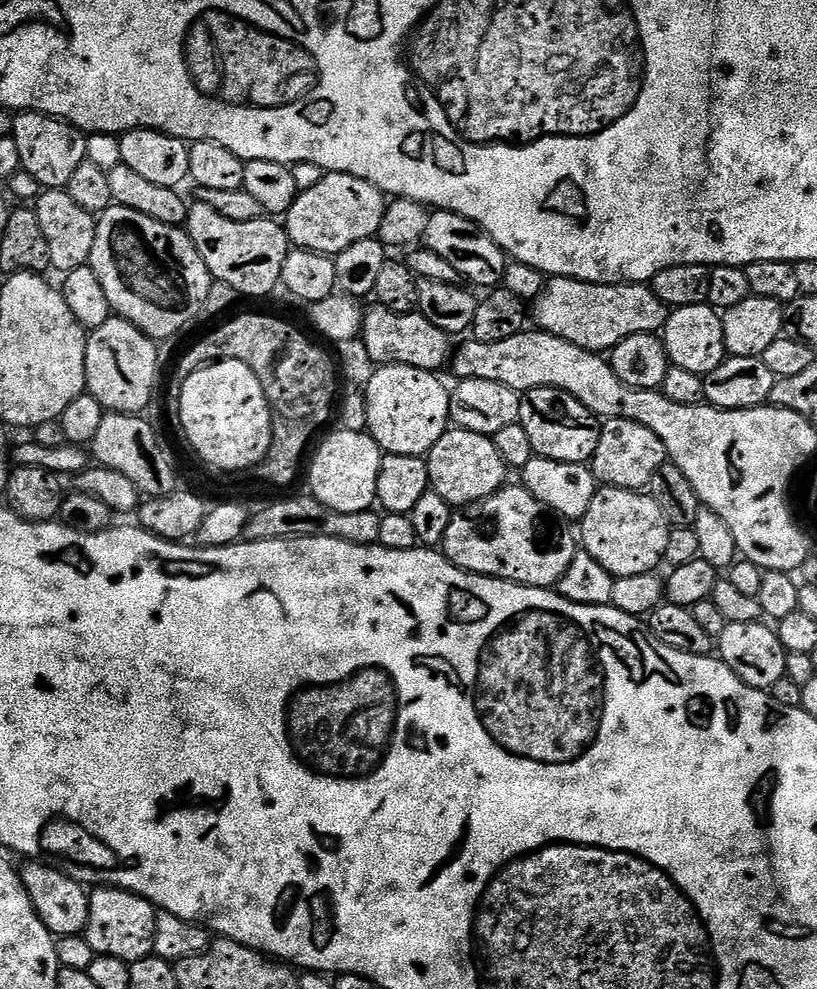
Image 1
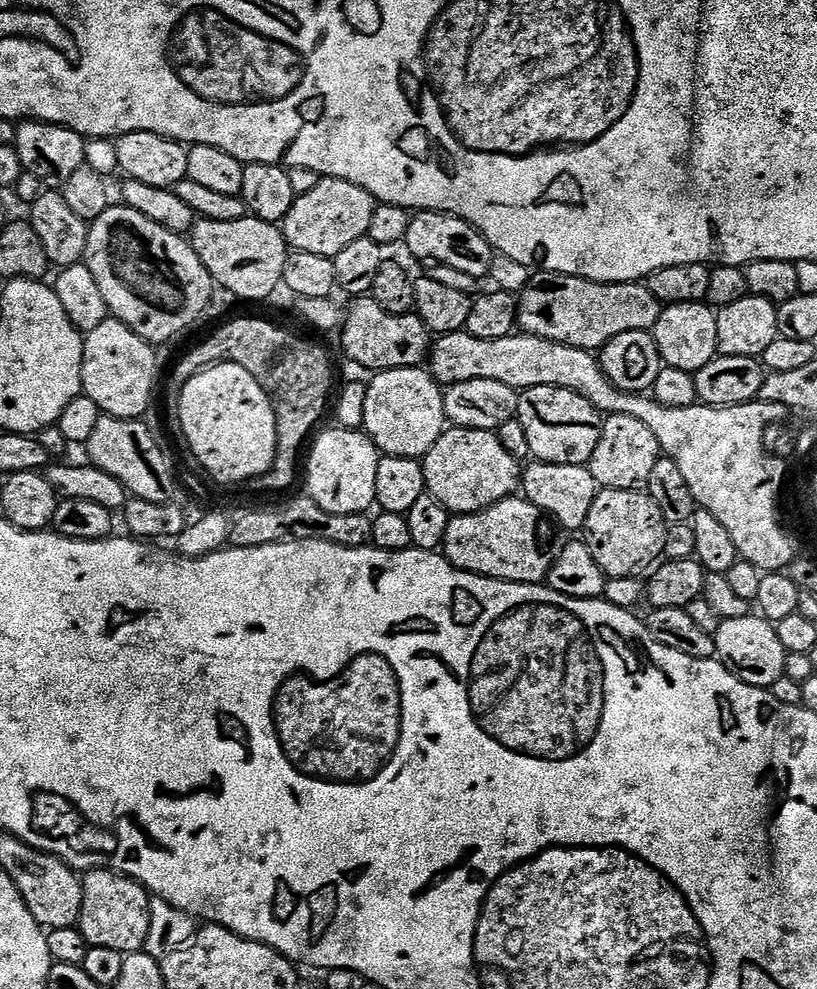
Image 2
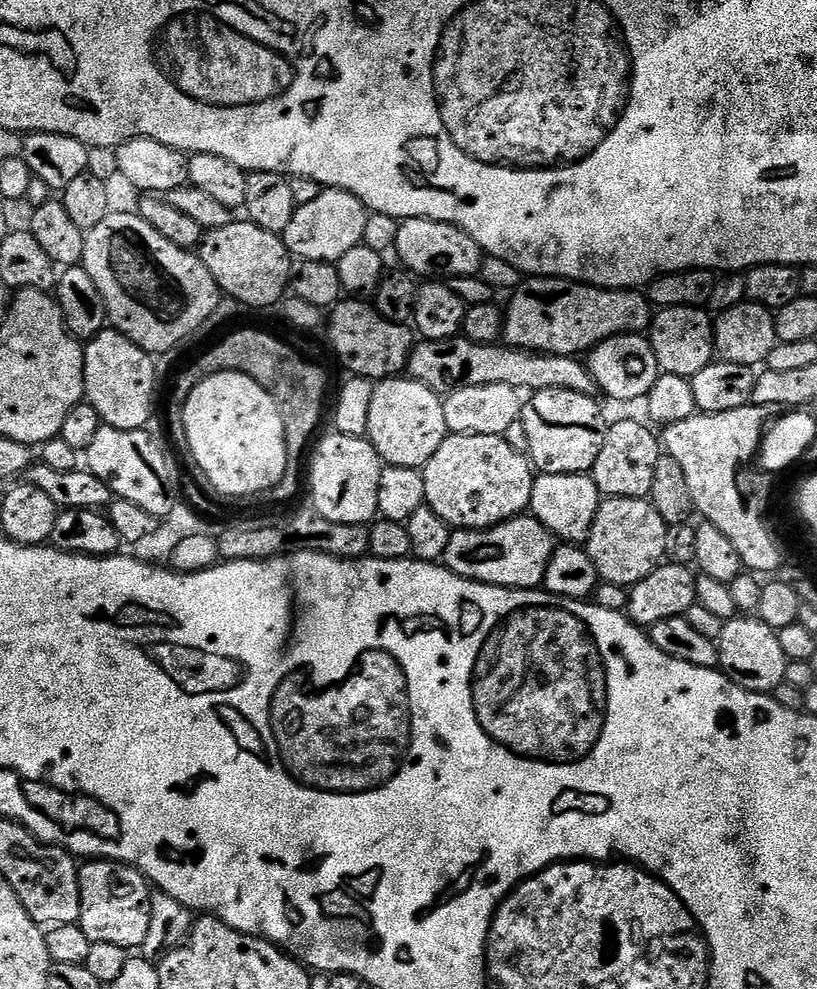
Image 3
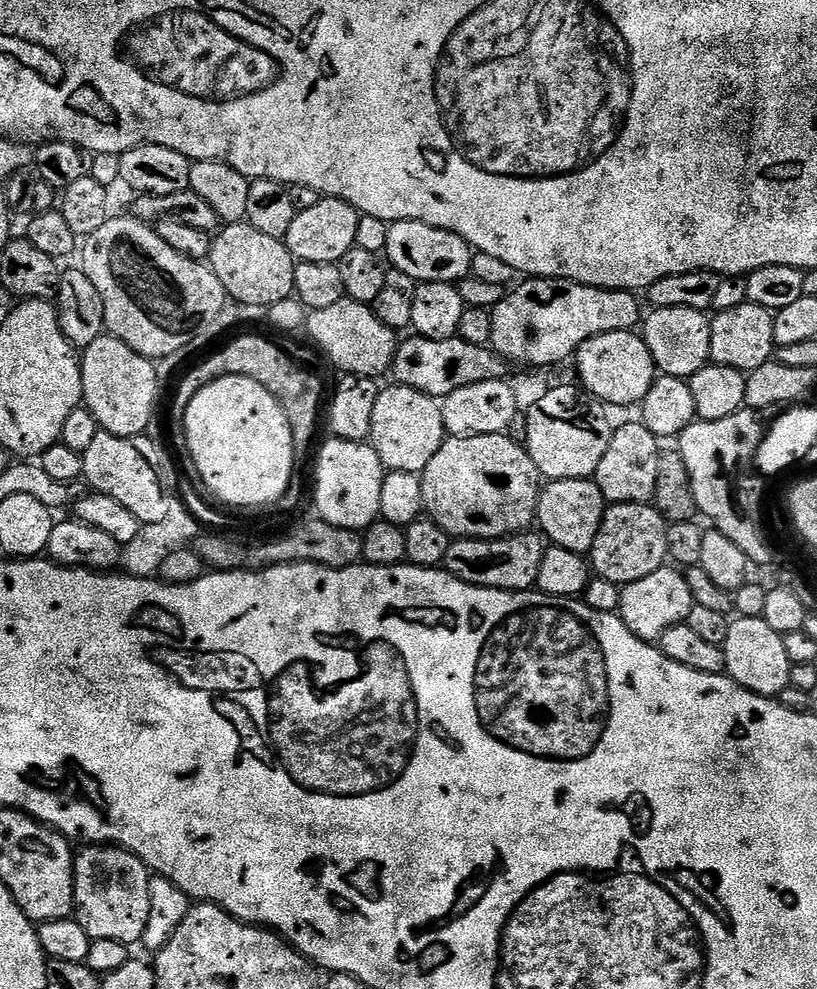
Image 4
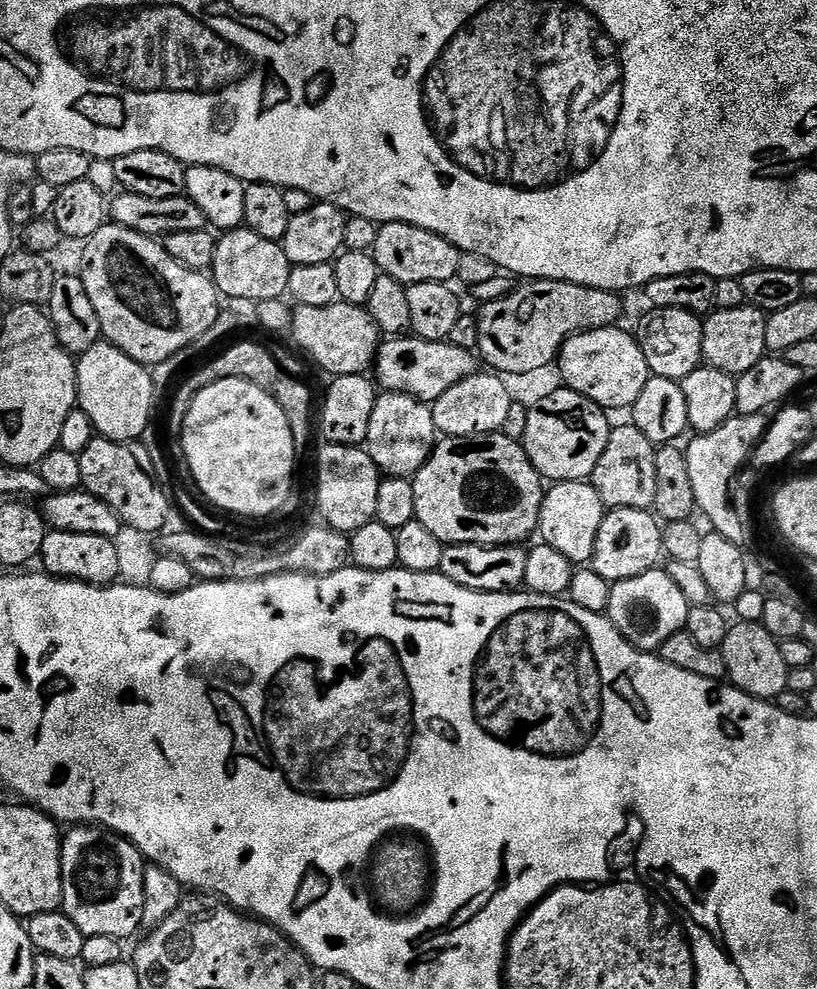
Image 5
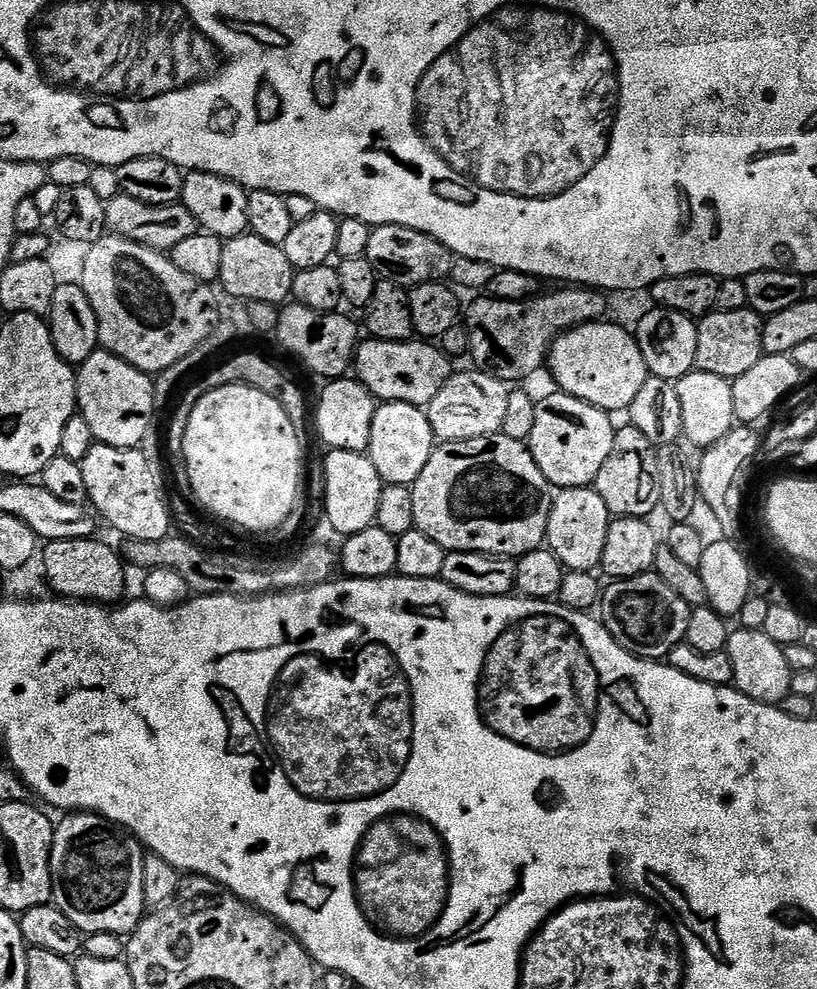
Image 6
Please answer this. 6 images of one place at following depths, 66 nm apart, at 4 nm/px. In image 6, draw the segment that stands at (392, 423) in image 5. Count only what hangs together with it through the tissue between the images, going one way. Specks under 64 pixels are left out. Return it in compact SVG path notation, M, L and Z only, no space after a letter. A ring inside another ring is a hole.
M390 400L377 407L366 455L374 462L374 470L378 470L378 474L385 484L411 486L418 478L418 474L422 474L426 462L430 462L430 454L437 443L425 409L410 406L406 402Z

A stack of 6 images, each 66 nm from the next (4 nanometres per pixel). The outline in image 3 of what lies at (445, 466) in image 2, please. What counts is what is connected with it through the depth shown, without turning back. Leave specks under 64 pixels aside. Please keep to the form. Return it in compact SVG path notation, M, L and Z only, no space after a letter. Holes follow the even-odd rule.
M449 434L438 454L423 469L425 505L453 530L492 528L515 516L523 516L532 502L534 469L529 457L514 450L503 436Z

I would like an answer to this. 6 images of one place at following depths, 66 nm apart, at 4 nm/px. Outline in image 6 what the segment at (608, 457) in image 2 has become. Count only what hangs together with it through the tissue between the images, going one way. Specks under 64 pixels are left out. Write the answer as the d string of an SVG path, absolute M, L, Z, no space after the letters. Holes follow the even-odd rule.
M631 426L617 427L614 446L610 446L610 458L602 462L602 470L598 470L594 487L613 517L651 517L651 512L660 508L657 445L652 444L642 430Z

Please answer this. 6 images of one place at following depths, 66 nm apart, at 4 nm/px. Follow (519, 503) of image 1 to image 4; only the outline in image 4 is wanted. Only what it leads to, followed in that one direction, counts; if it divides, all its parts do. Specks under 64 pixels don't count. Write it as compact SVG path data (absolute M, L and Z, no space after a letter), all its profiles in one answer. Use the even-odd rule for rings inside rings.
M517 534L497 540L453 539L452 545L446 550L443 571L479 588L497 588L503 592L527 592L535 589L538 566L542 564L546 544L539 535L532 535Z

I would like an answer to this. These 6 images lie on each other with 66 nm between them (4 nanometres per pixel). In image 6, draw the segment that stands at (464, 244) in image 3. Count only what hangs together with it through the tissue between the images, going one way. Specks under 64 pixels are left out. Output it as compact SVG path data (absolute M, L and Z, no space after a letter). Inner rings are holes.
M381 224L373 227L370 246L366 246L366 258L374 266L377 277L401 284L406 289L431 280L447 281L452 275L453 255L449 248L434 238L406 226Z

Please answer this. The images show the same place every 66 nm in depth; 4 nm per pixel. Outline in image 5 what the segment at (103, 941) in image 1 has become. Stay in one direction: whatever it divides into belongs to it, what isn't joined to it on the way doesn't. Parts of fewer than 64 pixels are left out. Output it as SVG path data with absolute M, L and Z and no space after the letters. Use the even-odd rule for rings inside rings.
M72 826L63 833L62 854L62 910L82 930L84 937L106 934L110 938L127 941L142 928L144 909L144 869L146 861L140 851L124 836L99 826Z

